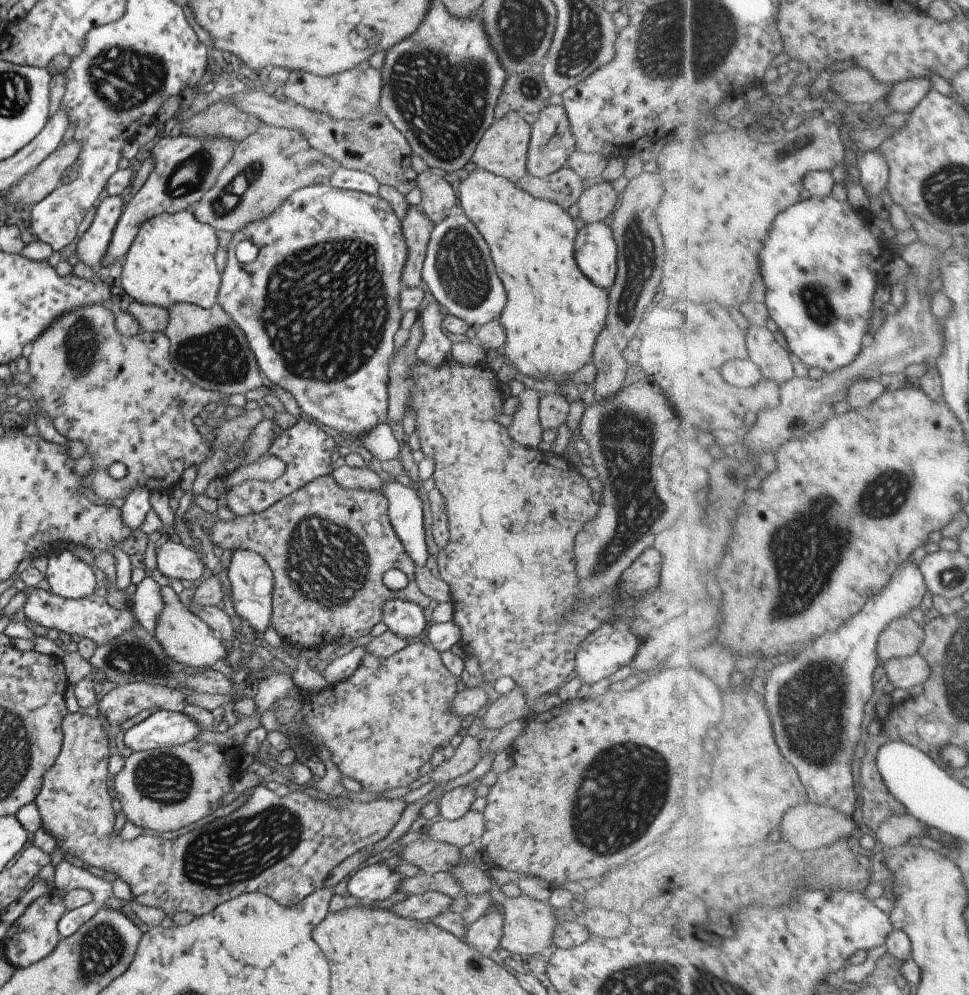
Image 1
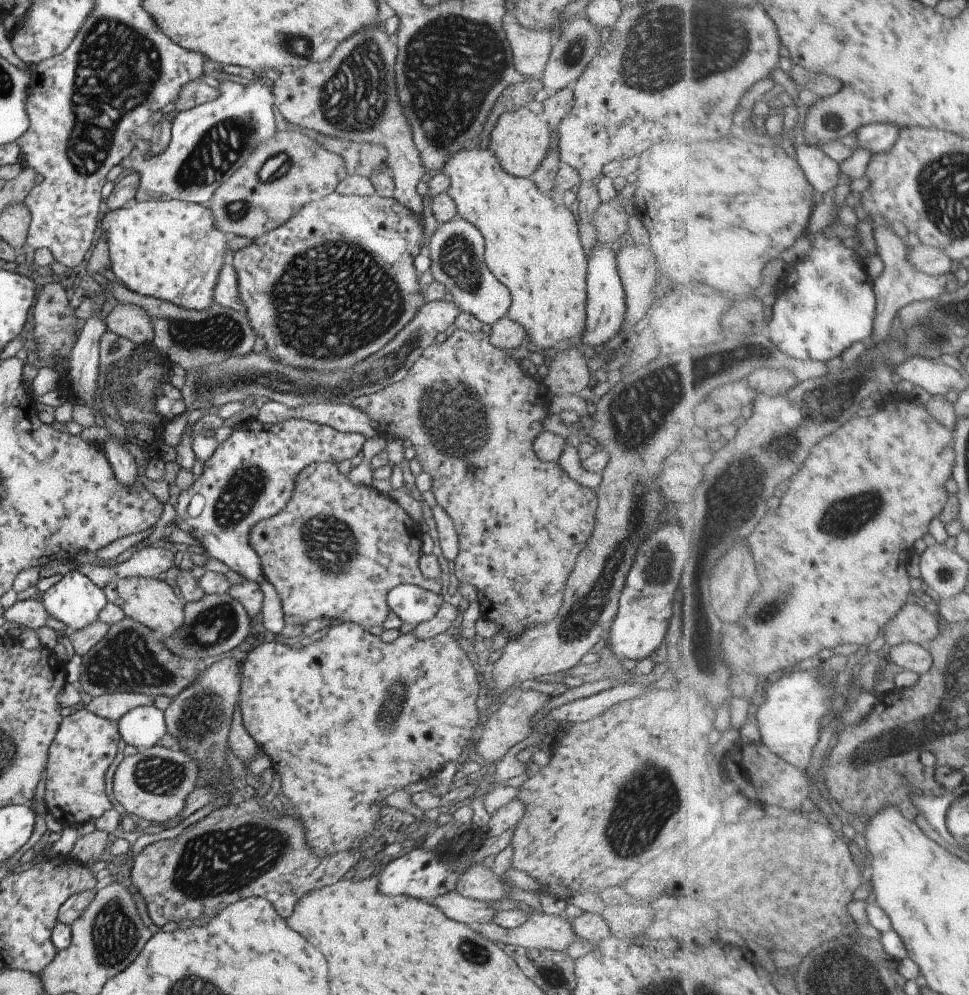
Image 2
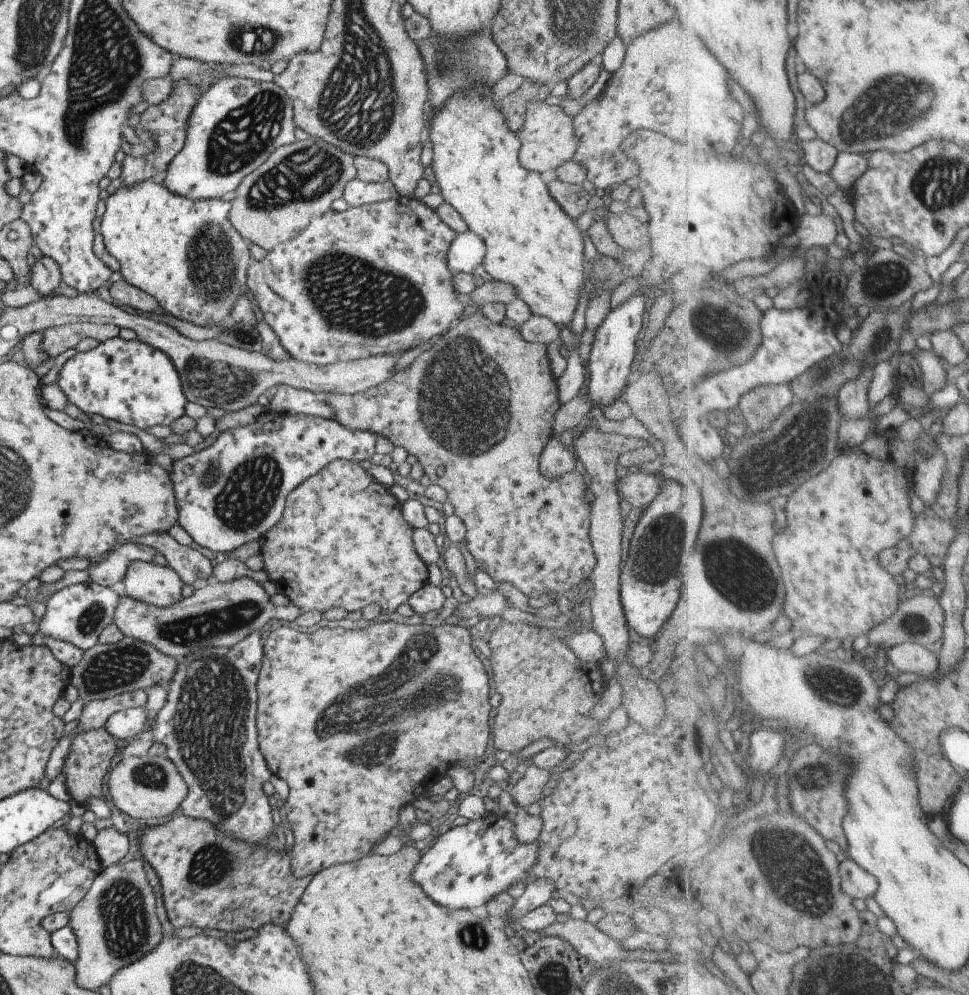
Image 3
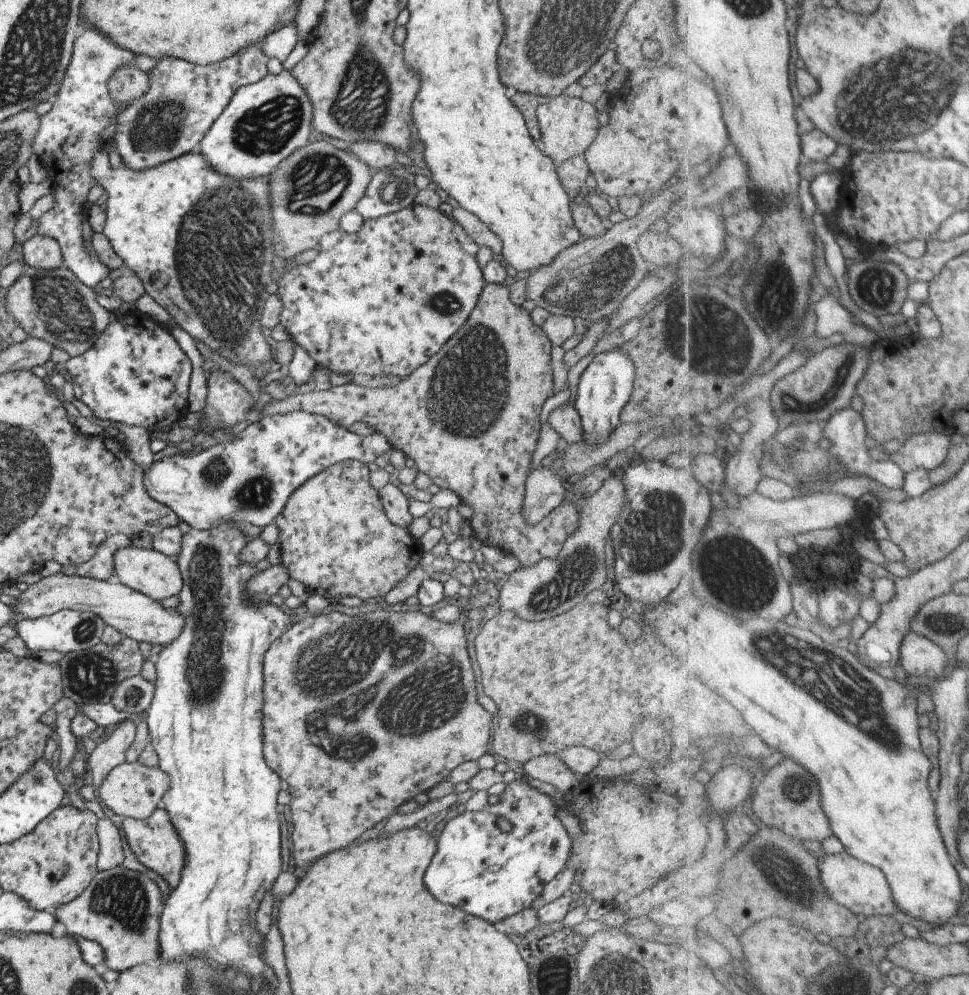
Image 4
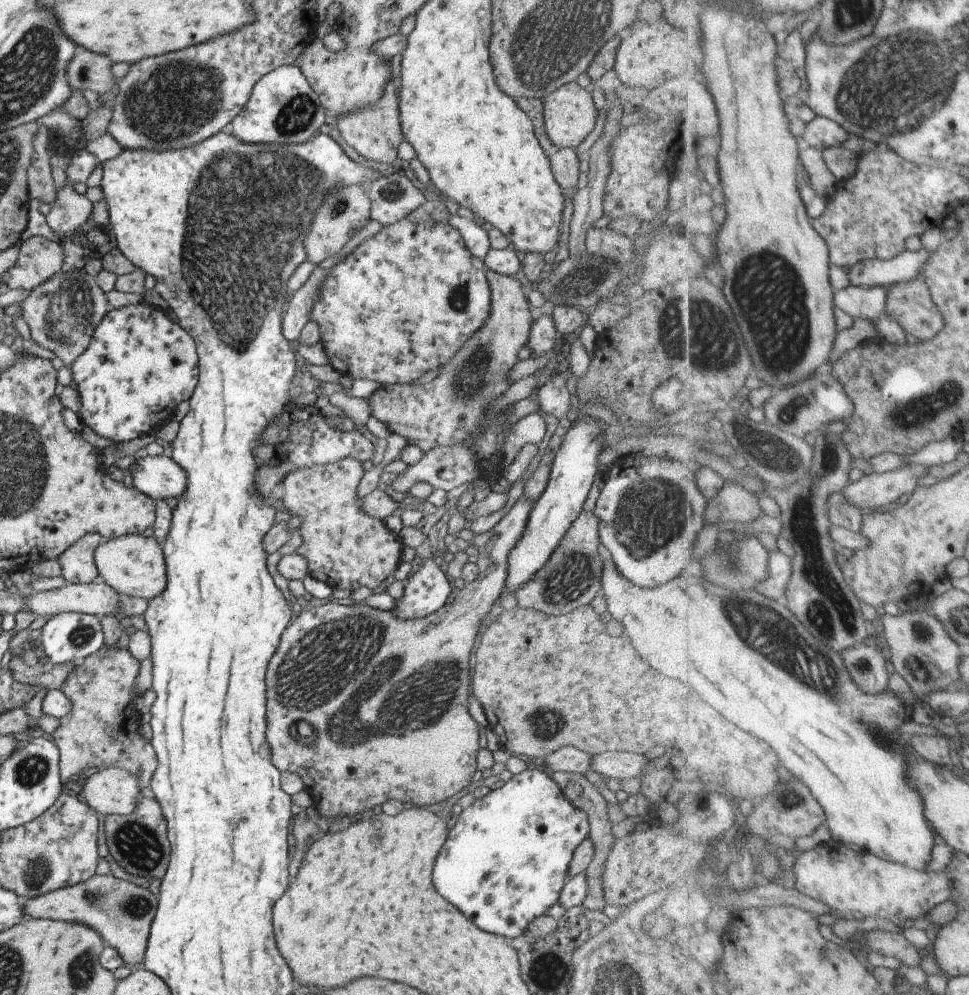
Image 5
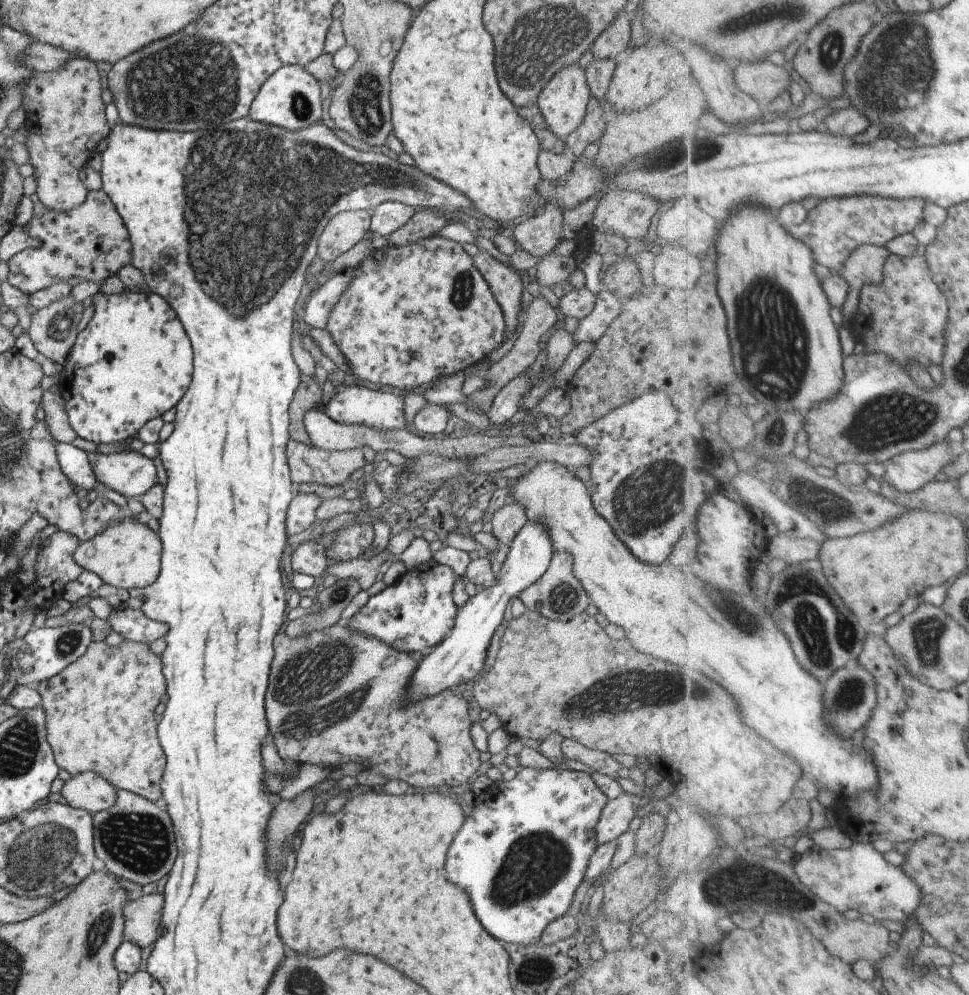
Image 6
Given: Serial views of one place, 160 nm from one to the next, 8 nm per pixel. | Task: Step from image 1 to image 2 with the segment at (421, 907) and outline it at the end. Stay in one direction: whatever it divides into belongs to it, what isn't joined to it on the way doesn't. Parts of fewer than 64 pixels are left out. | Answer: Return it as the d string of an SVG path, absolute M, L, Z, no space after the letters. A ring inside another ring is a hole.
M455 892L438 896L431 904L451 920L473 926L475 929L478 926L493 923L497 912L487 903L471 900Z

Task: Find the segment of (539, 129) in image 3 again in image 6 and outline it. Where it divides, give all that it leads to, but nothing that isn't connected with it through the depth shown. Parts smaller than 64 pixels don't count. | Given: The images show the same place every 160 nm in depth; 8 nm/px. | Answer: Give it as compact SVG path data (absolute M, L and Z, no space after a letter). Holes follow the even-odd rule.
M577 64L561 68L553 78L543 86L537 96L535 106L539 110L547 129L559 138L569 135L583 120L589 104L590 90L585 82L584 70Z

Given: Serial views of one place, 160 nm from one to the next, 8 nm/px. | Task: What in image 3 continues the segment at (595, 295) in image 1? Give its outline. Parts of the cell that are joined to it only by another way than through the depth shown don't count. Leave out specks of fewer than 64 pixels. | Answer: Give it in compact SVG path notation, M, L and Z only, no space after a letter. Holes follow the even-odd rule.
M475 80L469 88L465 88L465 92L457 90L457 92L453 94L453 98L447 96L445 102L443 102L443 108L435 108L435 112L433 112L431 120L427 122L424 131L424 138L431 142L432 147L433 162L431 162L431 172L433 173L433 178L435 178L435 182L437 182L437 186L439 186L440 195L444 203L449 204L449 206L463 218L468 231L479 236L479 238L483 240L486 252L482 266L487 273L487 277L489 276L493 282L503 282L503 284L507 284L509 288L513 288L516 298L521 300L523 304L529 306L532 315L546 316L555 326L567 324L573 318L574 310L578 304L577 300L579 300L579 294L581 294L581 289L587 282L586 256L588 242L584 234L573 224L572 218L568 217L557 205L557 202L551 198L551 194L549 194L547 186L541 182L539 174L533 172L533 170L527 170L527 168L523 168L523 166L519 164L519 160L517 160L519 140L515 138L515 133L507 128L503 114L501 114L499 108L493 104L493 100L491 100L491 88L492 86L489 86L489 84L483 84L483 82Z

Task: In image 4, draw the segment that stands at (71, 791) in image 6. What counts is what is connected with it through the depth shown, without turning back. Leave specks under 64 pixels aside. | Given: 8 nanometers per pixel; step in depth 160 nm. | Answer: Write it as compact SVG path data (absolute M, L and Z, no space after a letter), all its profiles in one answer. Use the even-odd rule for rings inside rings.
M125 762L115 766L98 786L96 791L101 802L124 818L145 819L153 810L163 806L163 794L167 790L167 776L158 767L143 766L136 762Z

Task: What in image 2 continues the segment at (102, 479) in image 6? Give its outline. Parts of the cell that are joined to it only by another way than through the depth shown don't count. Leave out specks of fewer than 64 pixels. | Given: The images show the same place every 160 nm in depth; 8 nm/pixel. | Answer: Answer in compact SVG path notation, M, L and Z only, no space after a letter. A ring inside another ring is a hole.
M250 418L247 420L249 425L245 425L244 427L235 427L228 435L225 440L214 443L211 445L213 448L213 452L211 456L207 458L202 463L202 471L199 476L194 479L193 483L185 489L181 489L177 496L177 502L174 505L174 516L173 516L173 526L184 530L188 535L191 535L196 542L201 545L204 552L207 556L211 556L211 558L215 558L215 560L220 560L223 564L226 564L230 570L238 572L241 576L247 578L248 581L256 582L259 584L262 580L264 580L264 574L262 573L262 565L260 560L257 558L255 552L251 548L250 542L248 541L248 536L250 535L250 528L254 526L255 523L258 523L261 519L269 518L273 516L276 512L280 511L280 508L283 508L284 504L287 504L289 500L292 488L293 481L295 475L305 468L309 466L311 463L324 463L330 462L339 464L339 462L343 462L343 460L350 460L353 456L357 456L357 452L361 450L361 446L363 446L363 442L365 442L366 438L359 433L344 433L341 431L336 431L334 428L329 428L326 426L321 426L320 424L312 423L311 421L306 421L303 419L289 419L283 421L282 423L260 423L257 419Z

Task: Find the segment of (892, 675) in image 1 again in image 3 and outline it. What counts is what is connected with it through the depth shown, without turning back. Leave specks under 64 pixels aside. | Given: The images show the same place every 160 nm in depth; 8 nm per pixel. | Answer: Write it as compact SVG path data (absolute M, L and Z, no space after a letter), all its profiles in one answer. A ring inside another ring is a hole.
M903 643L895 645L888 652L889 665L894 673L915 673L921 677L931 677L940 668L937 656L919 644Z

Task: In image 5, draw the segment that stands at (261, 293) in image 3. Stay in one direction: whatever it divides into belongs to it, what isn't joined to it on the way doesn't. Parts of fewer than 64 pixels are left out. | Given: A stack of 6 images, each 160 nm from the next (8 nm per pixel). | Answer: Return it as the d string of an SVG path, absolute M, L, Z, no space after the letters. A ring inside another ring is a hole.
M401 219L399 222L383 227L374 237L361 241L341 262L331 268L325 277L320 298L312 306L308 321L315 321L319 331L319 342L332 366L334 375L349 374L353 379L367 378L382 385L407 384L423 376L425 372L440 370L444 364L466 343L466 340L486 322L490 309L489 287L486 268L463 244L463 239L453 227L432 221L411 222Z

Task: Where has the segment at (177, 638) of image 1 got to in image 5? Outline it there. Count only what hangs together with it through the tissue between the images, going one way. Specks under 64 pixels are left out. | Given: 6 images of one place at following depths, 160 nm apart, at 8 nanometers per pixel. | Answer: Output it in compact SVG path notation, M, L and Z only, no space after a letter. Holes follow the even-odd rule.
M128 534L102 540L93 549L92 559L103 582L120 595L147 600L157 596L165 586L162 547L154 535L147 537L142 534Z

